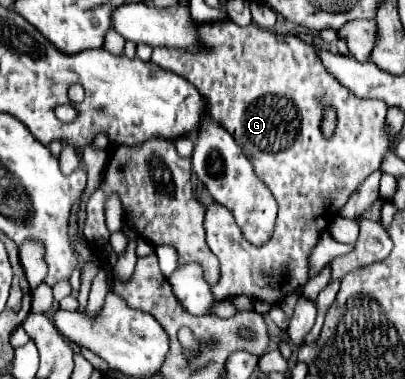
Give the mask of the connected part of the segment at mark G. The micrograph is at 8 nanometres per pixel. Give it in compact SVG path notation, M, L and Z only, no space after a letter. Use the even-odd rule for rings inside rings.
M235 22L201 24L201 28L197 28L197 35L201 42L207 42L207 46L215 46L211 54L183 54L177 50L153 48L151 62L187 78L191 84L197 86L197 90L207 102L209 118L223 124L231 132L231 136L241 144L243 152L251 158L257 176L271 190L278 205L273 236L263 246L253 246L243 238L241 228L235 224L233 214L225 206L217 202L207 206L207 244L221 262L221 280L217 286L213 286L213 294L215 298L245 294L255 300L279 304L287 294L305 286L309 272L309 252L317 244L319 234L329 226L333 218L333 204L337 214L337 210L345 206L345 202L357 190L357 186L381 166L381 158L387 152L387 104L383 104L381 100L357 98L347 88L343 88L335 80L335 76L331 76L325 70L317 48L313 44L305 44L297 36L275 34L257 28L255 24L241 28ZM325 108L337 110L337 130L331 136L331 140L325 138L321 132Z

